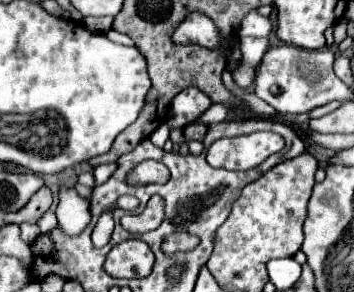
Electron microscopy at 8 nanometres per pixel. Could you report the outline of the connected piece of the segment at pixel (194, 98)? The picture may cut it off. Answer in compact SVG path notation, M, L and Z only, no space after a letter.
M190 86L190 88L182 90L172 100L174 118L168 122L170 128L182 128L184 124L196 120L200 114L204 114L210 108L210 104L212 104L212 100L204 92L200 92L198 88Z

